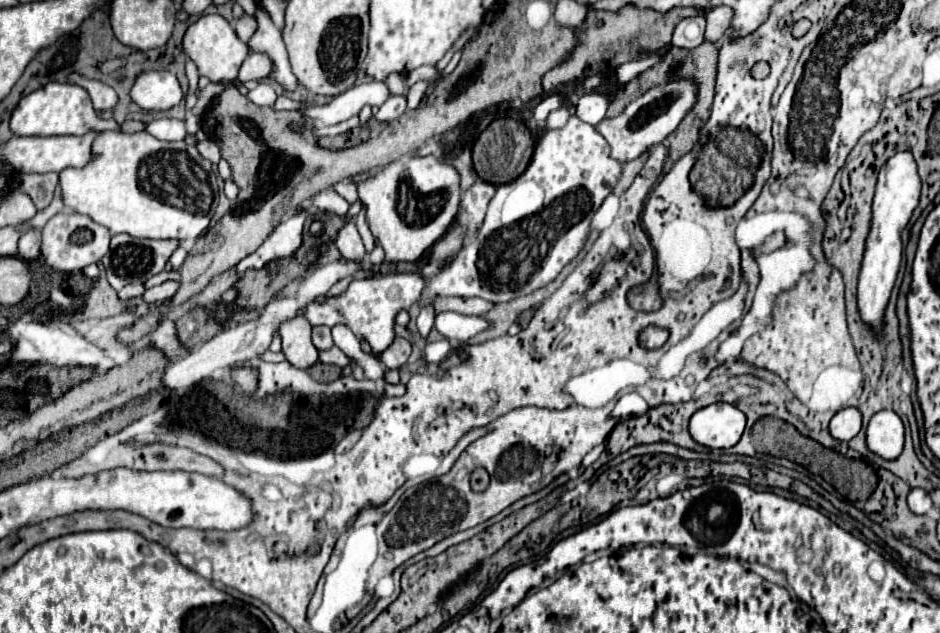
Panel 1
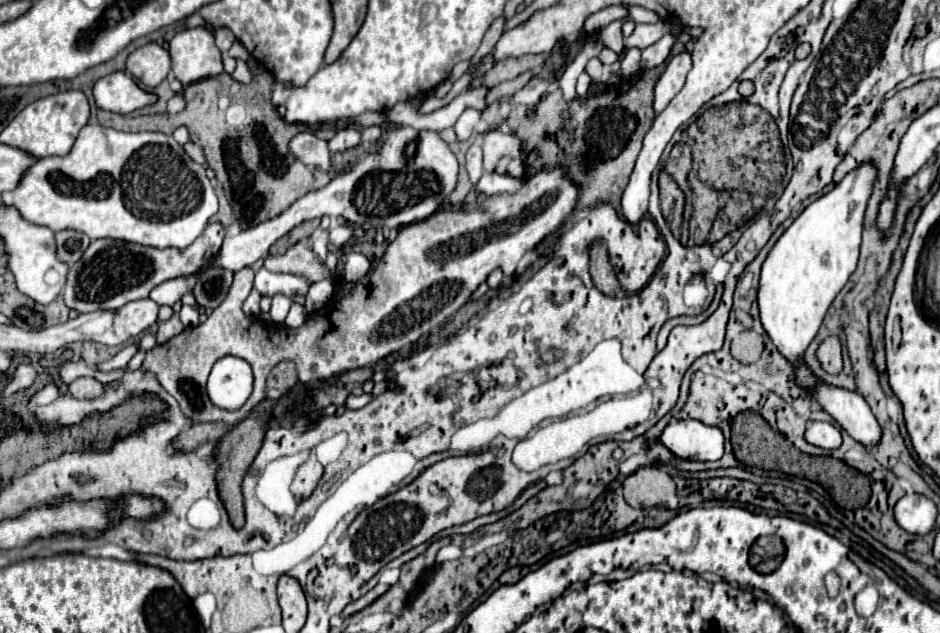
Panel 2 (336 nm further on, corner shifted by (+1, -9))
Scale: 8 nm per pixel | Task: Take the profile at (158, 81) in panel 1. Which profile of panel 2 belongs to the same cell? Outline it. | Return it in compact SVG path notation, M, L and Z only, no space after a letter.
M115 71L101 77L93 87L93 97L99 109L119 115L127 115L157 99L155 95L145 93L141 87L137 87L131 73L127 71Z

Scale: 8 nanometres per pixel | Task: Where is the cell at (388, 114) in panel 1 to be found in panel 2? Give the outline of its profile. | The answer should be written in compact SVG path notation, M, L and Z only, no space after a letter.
M345 127L345 129L339 129L335 133L335 137L329 141L329 151L331 153L337 153L337 151L345 151L345 149L351 149L355 145L359 145L361 137L359 137L359 131L353 129L353 127Z

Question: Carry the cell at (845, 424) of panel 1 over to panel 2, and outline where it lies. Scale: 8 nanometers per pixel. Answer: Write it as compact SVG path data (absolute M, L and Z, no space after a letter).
M813 421L811 427L805 429L805 441L821 449L837 449L841 445L841 431L831 423Z

